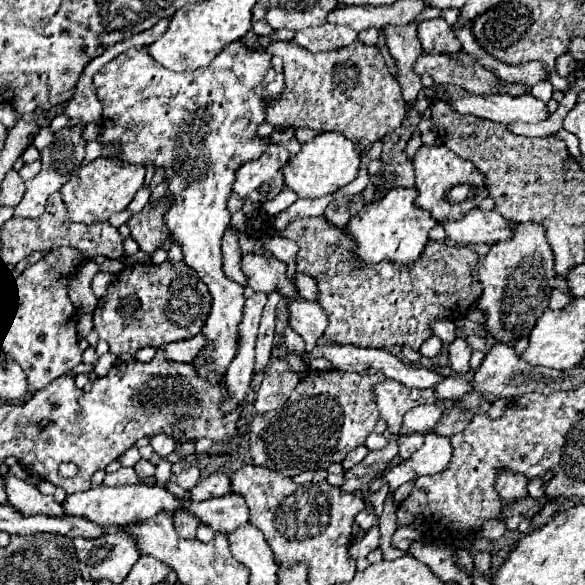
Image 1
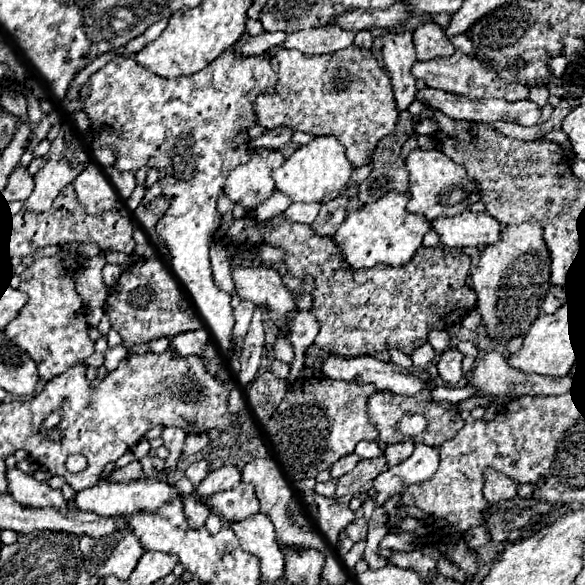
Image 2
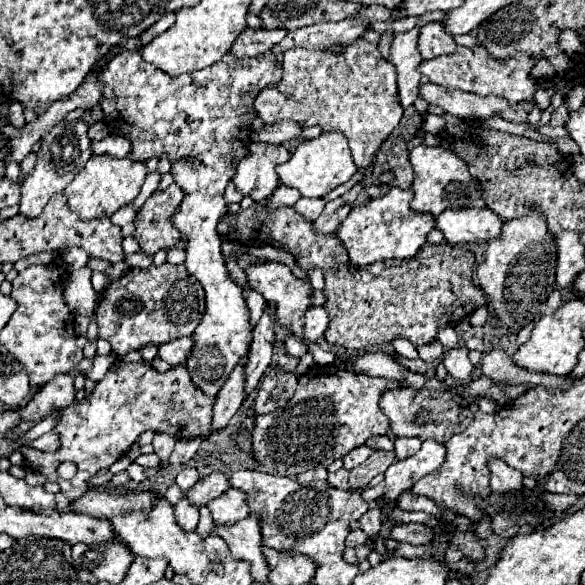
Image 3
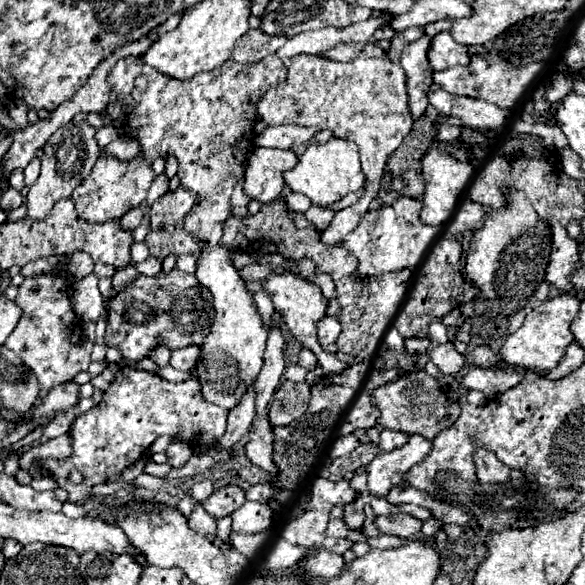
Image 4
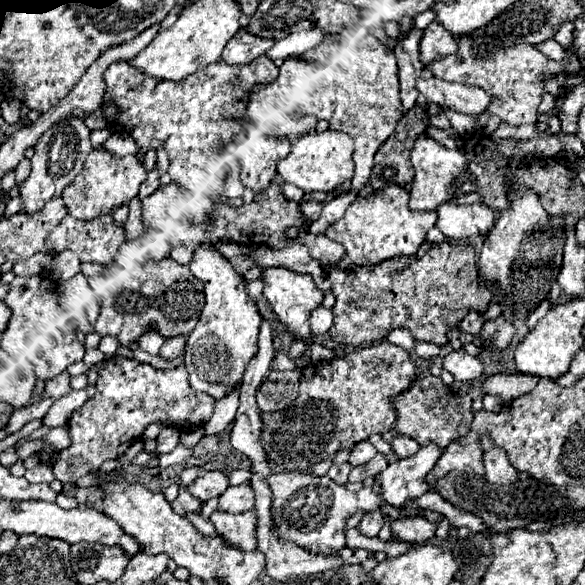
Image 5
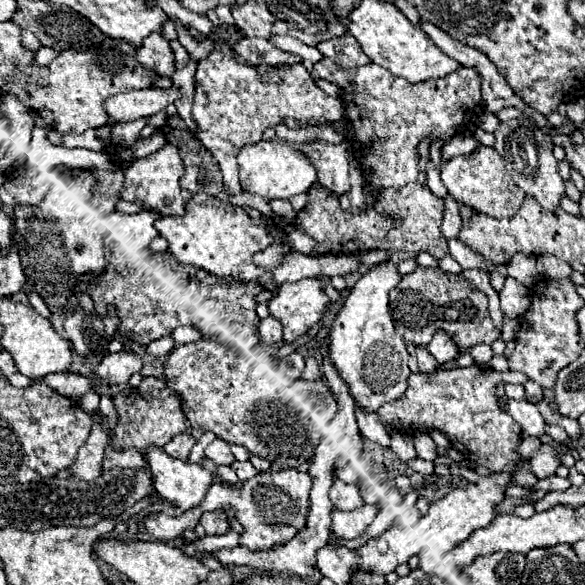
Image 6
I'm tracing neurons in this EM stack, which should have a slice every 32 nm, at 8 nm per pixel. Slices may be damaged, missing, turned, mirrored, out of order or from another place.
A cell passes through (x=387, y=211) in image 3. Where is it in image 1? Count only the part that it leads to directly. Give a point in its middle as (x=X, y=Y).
(x=394, y=230)

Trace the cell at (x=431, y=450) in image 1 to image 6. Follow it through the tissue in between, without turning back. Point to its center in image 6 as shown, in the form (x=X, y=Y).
(x=185, y=484)

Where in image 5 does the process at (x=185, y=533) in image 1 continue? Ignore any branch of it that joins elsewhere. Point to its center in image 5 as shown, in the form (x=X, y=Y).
(x=185, y=503)

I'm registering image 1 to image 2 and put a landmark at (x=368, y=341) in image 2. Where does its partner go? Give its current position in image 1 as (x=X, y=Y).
(x=377, y=335)

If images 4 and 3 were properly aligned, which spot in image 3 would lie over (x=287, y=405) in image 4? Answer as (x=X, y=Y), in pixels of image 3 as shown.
(x=273, y=395)

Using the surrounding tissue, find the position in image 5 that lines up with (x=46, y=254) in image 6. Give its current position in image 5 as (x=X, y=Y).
(x=536, y=256)

